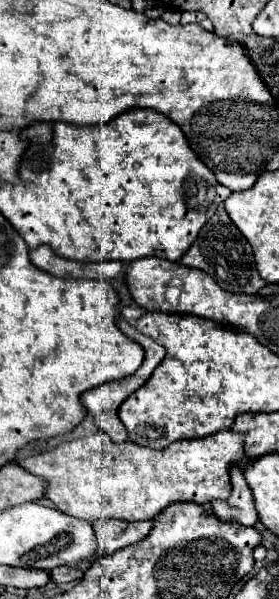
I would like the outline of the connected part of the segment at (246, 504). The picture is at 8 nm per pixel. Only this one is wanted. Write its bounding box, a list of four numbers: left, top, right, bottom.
[212,466,258,526]

